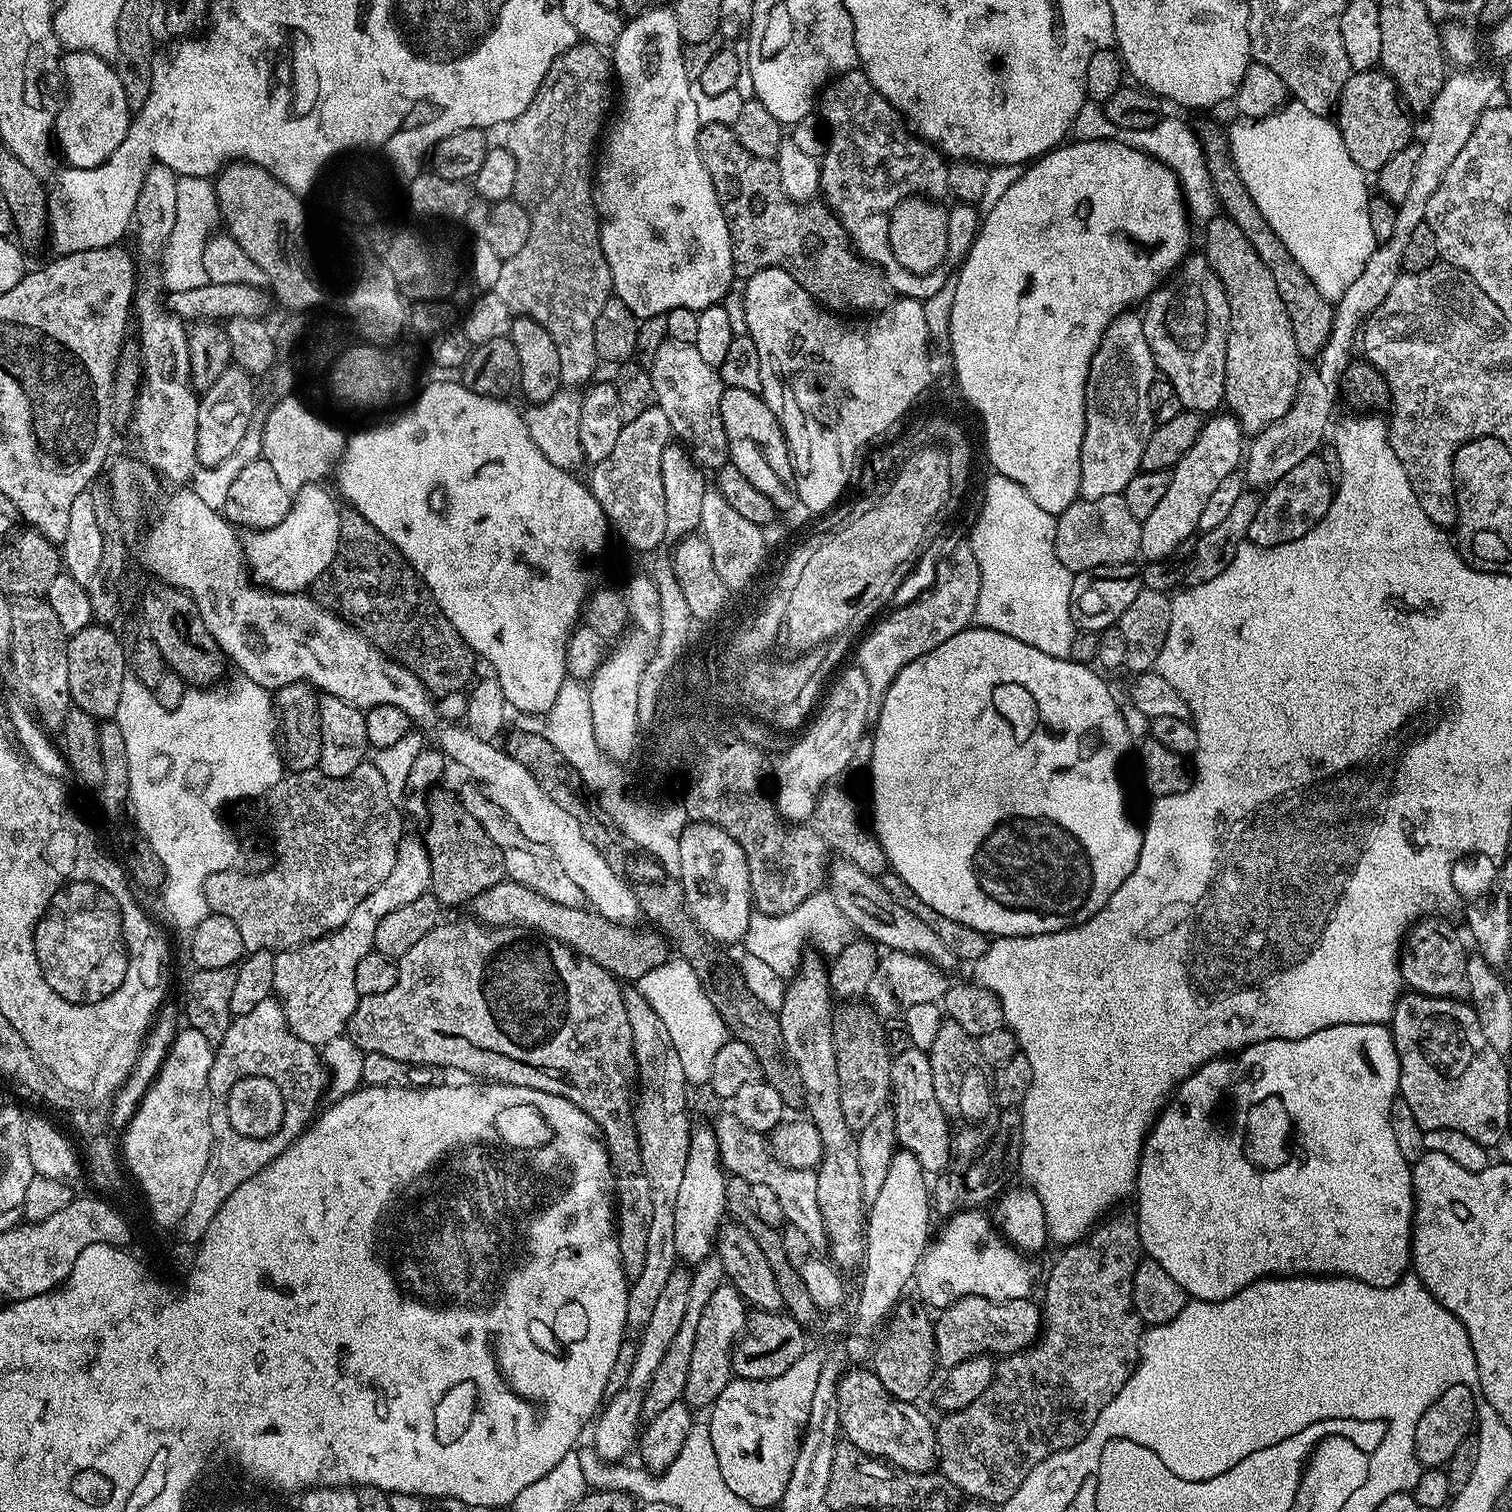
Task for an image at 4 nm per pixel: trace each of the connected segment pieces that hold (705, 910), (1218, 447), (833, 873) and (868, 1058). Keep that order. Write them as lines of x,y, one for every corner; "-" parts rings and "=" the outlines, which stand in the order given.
690,822
684,827
680,835
678,879
684,887
684,897
694,922
704,926
708,916
712,919
710,935
713,941
739,941
743,937
754,913
751,876
742,846
726,830
708,823
=
1212,414
1205,419
1202,430
1198,434
1198,442
1194,442
1194,446
1190,446
1188,453
1171,469
1172,477
1165,496
1158,501
1158,506
1150,513
1150,518
1146,518
1141,523
1140,556
1145,561
1165,560
1168,556
1177,555
1181,551
1180,547
1188,539
1189,543
1197,535
1198,518
1202,518
1202,509
1206,507
1206,501
1209,500
1210,494
1214,494
1214,489
1222,483
1222,478
1226,478
1231,472
1235,472
1241,467
1246,456
1246,433
1235,416
1220,415
=
837,859
831,865
827,873
827,883
830,885
834,899
837,900
838,910
845,915
845,918
852,924
853,929
861,937
871,940
878,946
893,952
913,952
915,956
925,957
945,970
951,970
958,964
956,956
946,950
945,944
906,906
902,906
880,885
879,879
851,864
849,860
=
848,1002
841,1008
844,1009
835,1013
832,1022
832,1041
838,1058
838,1082
842,1086
842,1114
850,1130
859,1134
889,1103
893,1053
888,1050
883,1023
867,1003

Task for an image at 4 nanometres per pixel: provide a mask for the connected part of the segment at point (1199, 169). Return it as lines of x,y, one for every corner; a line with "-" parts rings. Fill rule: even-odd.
1167,116
1157,120
1156,124
1149,128
1133,132
1121,131
1118,139
1120,143
1129,144
1139,152
1145,152
1147,156
1153,156
1155,160
1161,160
1163,164
1167,164
1170,171
1180,179
1180,187
1184,189
1184,203
1188,206
1189,217
1195,223
1197,220
1200,226
1207,225
1208,221
1217,215
1218,201
1204,161
1204,150
1200,147
1200,137
1190,125

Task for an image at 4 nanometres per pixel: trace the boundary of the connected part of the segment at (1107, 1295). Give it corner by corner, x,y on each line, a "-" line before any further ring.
1109,1215
1103,1223
1093,1228
1087,1236
1077,1240
1074,1244
1067,1245
1061,1251
1064,1253
1053,1262
1052,1269
1048,1272
1048,1281
1044,1284
1044,1300
1042,1299
1042,1324
1044,1329
1040,1339
1030,1348
1023,1348
1022,1351
1015,1352
1012,1356
1003,1357
996,1364
996,1373
990,1382
990,1386
986,1386
986,1390
982,1390
982,1395
974,1398
974,1402
970,1402
970,1406
939,1417
941,1419
940,1424
938,1420
935,1425
938,1472
939,1475
945,1476
951,1482
957,1493
959,1491
965,1492
968,1498
973,1501
983,1502
989,1506
1004,1505
1010,1498
1014,1498
1014,1494
1022,1486
1022,1482
1030,1474
1030,1470
1034,1470
1034,1466
1038,1466
1038,1462
1042,1462
1055,1452
1060,1452
1063,1448
1069,1447
1073,1442
1081,1440
1092,1429
1094,1422
1098,1422
1098,1414
1102,1414
1102,1410
1106,1410
1106,1406
1110,1406
1110,1402
1119,1397
1122,1386
1126,1386
1126,1382
1132,1377
1132,1371
1138,1367
1142,1347
1142,1340
1140,1341
1142,1321
1140,1315
1132,1306
1132,1283
1134,1282
1134,1270
1142,1259
1140,1231
1136,1229
1135,1223
1129,1217
1127,1220
1124,1216
1116,1215

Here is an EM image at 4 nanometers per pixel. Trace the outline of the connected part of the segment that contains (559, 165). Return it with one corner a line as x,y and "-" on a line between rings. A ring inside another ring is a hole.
578,42
552,63
526,110
506,128
506,147
514,154
514,166
518,169
512,194
530,214
532,233
526,246
522,246
514,258
504,261
494,291
516,316
534,318
534,322
550,330
550,338
554,338
554,347
562,361
562,385
572,390
579,389
579,384
587,385
597,375
594,322
598,322
602,306
614,295
610,266
600,241
601,222
593,196
594,152
592,156
592,143
606,124
604,115
608,112
612,88
614,92
614,69
609,53
601,45

